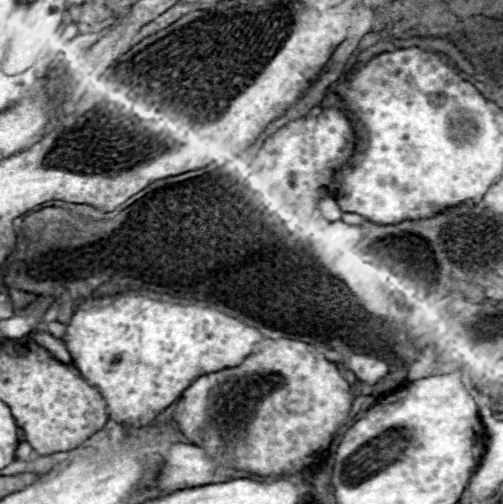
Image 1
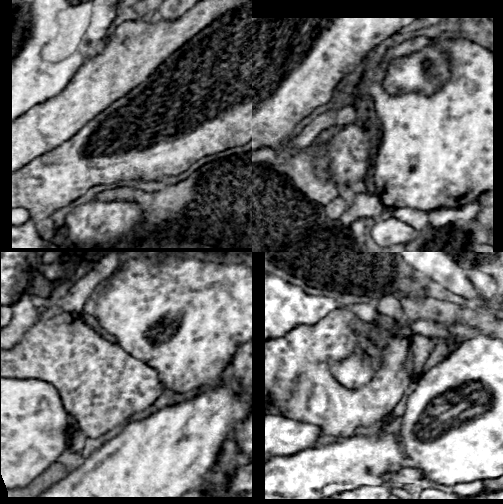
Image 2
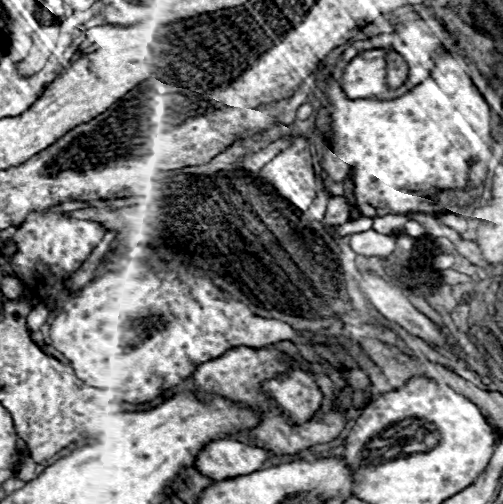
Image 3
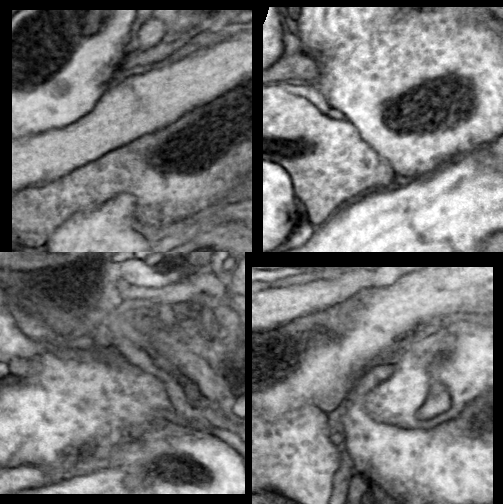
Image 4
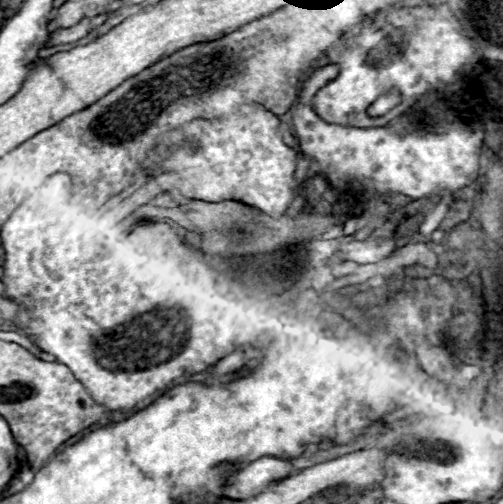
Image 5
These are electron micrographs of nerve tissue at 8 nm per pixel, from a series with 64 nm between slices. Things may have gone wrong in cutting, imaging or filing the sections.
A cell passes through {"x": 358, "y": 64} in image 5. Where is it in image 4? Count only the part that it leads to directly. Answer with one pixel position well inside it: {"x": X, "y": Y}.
{"x": 474, "y": 360}

